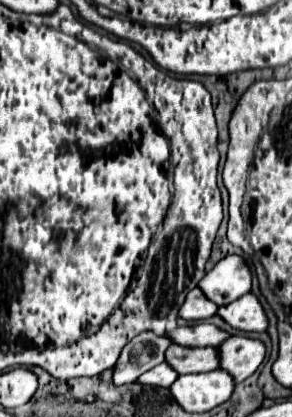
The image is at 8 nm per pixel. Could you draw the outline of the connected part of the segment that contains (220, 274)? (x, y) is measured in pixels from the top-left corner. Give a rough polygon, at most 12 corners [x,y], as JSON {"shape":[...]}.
{"shape":[[226,255],[198,287],[218,307],[252,289],[244,257]]}

